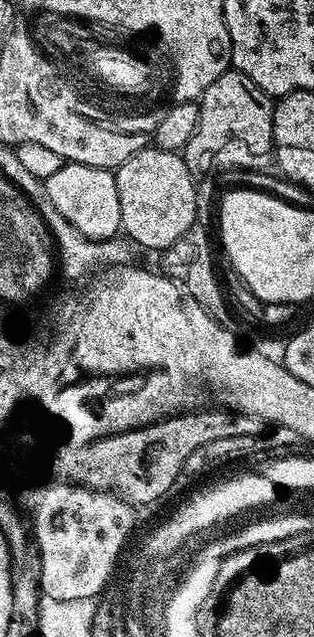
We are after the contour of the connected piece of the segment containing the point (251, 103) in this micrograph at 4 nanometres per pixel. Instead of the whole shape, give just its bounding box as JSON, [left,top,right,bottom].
[184,68,275,176]

